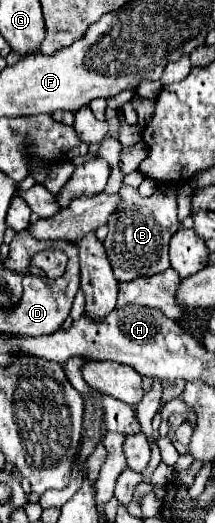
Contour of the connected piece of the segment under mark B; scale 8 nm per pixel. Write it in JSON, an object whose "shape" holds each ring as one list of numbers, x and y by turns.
{"shape":[[123,186,121,206,109,216,109,234,105,238,105,252,109,256,113,274,117,280,133,280,159,274,167,270,169,264,169,240,179,228,177,220,177,192,157,190,153,196,143,198,135,188]]}

